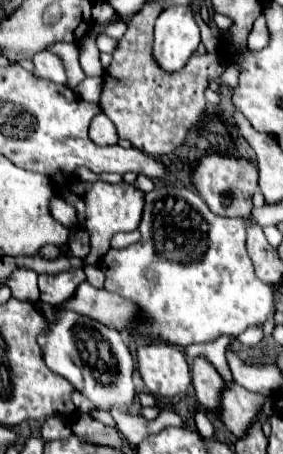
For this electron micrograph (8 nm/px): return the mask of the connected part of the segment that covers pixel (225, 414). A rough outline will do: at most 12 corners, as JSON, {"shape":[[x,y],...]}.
{"shape":[[237,383],[221,391],[217,417],[243,437],[261,415],[264,395]]}

